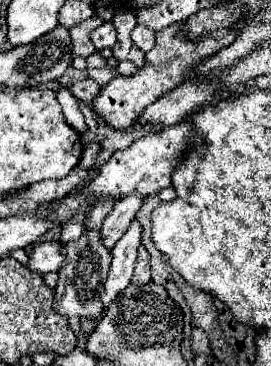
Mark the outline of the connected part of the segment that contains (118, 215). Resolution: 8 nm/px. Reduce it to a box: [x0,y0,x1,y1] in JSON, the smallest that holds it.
[102,194,144,250]

